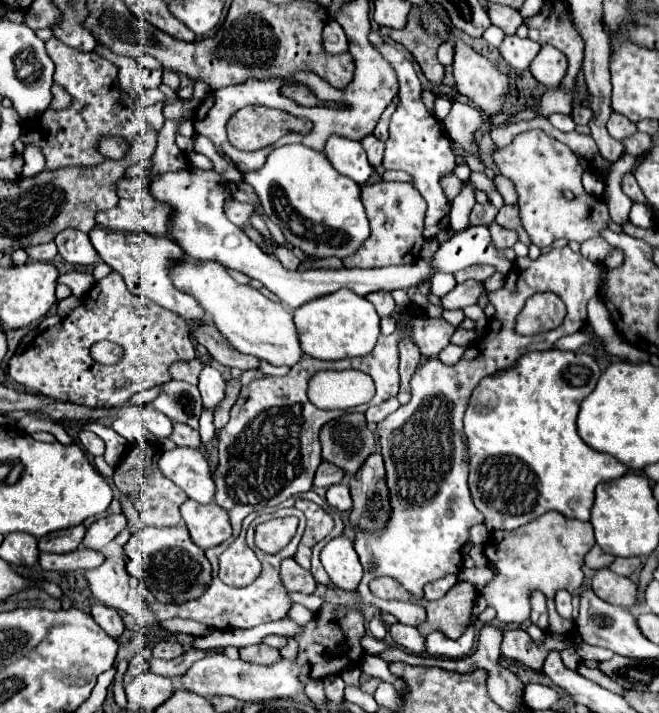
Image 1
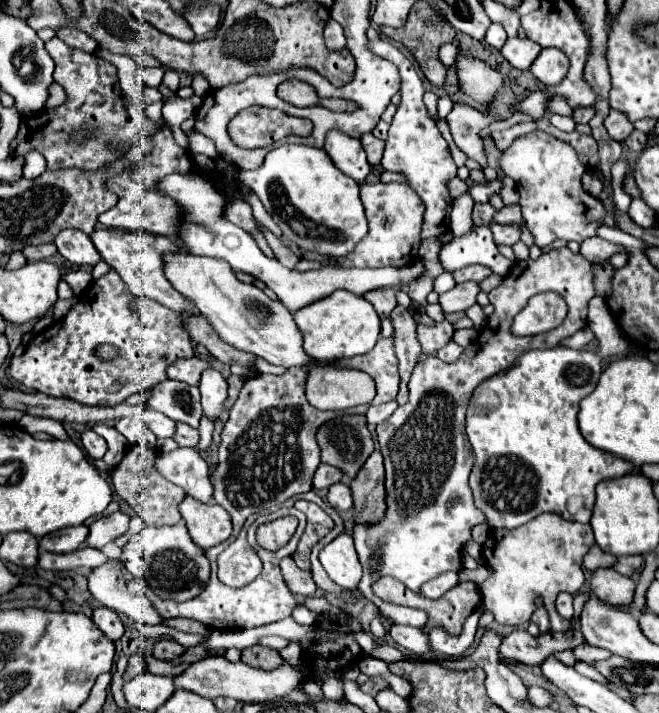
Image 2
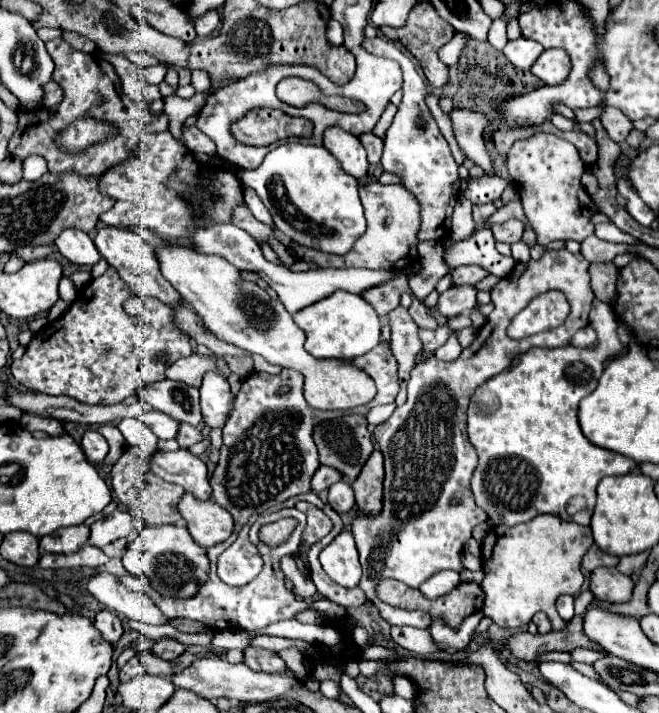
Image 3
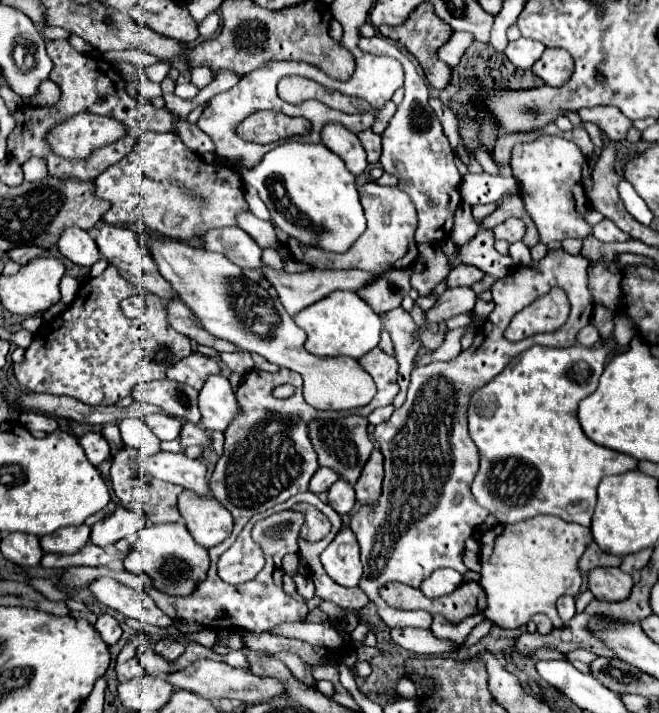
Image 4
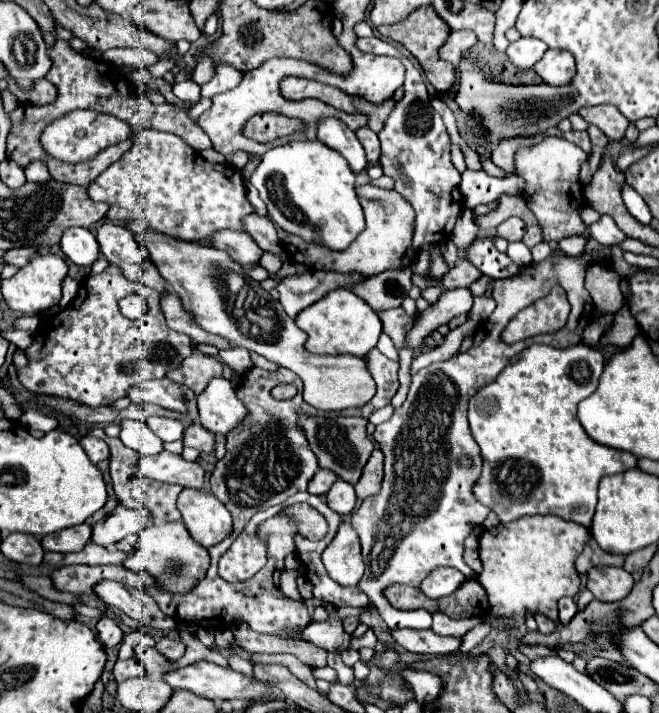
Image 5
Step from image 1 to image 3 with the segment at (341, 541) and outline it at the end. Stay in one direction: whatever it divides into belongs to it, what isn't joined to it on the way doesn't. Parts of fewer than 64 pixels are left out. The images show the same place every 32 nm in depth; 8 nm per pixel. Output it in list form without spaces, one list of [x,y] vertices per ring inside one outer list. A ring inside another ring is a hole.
[[[342,530],[322,552],[320,562],[326,574],[344,588],[354,588],[360,582],[362,566],[358,562],[358,550],[352,532]]]

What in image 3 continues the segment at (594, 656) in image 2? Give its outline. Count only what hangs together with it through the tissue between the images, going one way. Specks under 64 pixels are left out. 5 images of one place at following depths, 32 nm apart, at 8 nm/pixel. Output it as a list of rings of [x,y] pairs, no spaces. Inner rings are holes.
[[[576,648],[571,652],[573,661],[578,661],[586,664],[593,664],[596,660],[605,656],[607,655],[586,648]]]

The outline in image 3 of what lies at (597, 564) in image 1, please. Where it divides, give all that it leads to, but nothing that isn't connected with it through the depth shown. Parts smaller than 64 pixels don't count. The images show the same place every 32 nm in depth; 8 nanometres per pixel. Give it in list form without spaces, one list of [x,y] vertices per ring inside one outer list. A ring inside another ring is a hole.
[[[592,544],[592,546],[588,548],[588,552],[584,554],[580,566],[582,566],[584,570],[592,572],[592,570],[598,568],[598,566],[616,566],[618,562],[620,562],[618,556],[610,556],[610,554],[606,554],[606,552],[602,552],[596,544]]]

